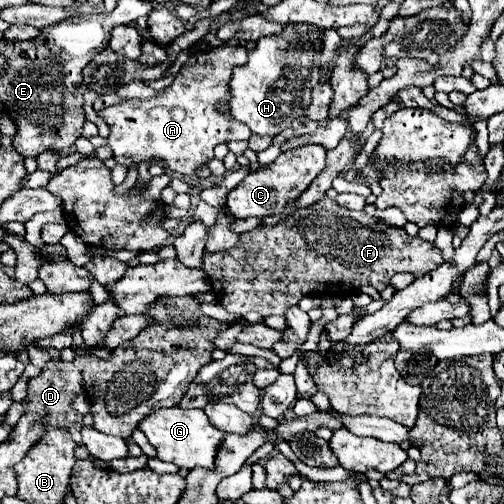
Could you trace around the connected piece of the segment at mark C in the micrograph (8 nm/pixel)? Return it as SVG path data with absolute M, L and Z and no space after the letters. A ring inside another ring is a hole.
M307 144L303 148L295 148L291 152L279 154L279 158L269 164L261 166L255 174L249 174L235 190L229 192L225 208L233 218L265 218L265 216L275 216L285 210L285 206L293 200L297 200L309 184L317 178L317 174L325 168L325 148Z

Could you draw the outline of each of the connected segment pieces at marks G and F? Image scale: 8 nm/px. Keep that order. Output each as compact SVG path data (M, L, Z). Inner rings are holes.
M179 406L153 410L139 422L139 430L147 436L149 444L157 450L157 458L163 462L173 462L179 468L193 470L197 466L213 466L217 444L223 440L223 432L217 430L205 416L203 410L183 410Z
M327 196L313 204L313 208L297 210L291 218L281 220L273 228L255 228L241 234L239 242L229 250L229 262L227 252L205 254L203 258L203 270L211 280L213 294L227 312L233 312L237 316L245 316L251 310L263 316L283 316L289 306L299 304L301 296L345 296L347 290L357 290L361 286L383 290L393 274L409 272L419 278L429 274L437 266L441 266L441 252L435 248L435 244L421 238L411 238L403 228L381 224L367 212L341 208L335 200Z

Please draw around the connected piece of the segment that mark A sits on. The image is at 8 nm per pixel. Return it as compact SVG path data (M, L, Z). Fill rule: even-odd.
M223 44L219 48L211 50L199 50L197 54L191 54L187 64L179 70L173 86L165 88L157 98L151 100L127 100L109 108L99 110L99 116L109 124L111 134L107 138L107 144L113 150L113 158L123 166L141 164L143 160L159 158L165 162L165 168L175 170L183 176L193 176L195 168L201 164L207 164L213 158L213 148L217 144L227 144L231 140L249 140L251 132L245 128L245 124L235 124L235 120L229 120L229 112L219 114L215 110L217 100L229 96L229 80L235 66L241 66L247 62L247 50L243 46L229 46Z

